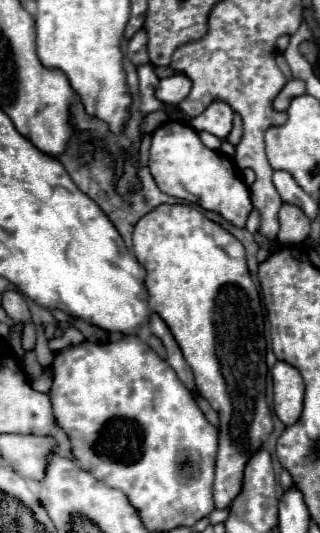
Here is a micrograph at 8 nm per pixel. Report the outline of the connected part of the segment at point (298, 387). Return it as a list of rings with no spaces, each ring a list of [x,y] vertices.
[[[276,362],[272,368],[274,378],[274,412],[286,424],[294,424],[302,414],[304,380],[300,372],[288,362]]]

